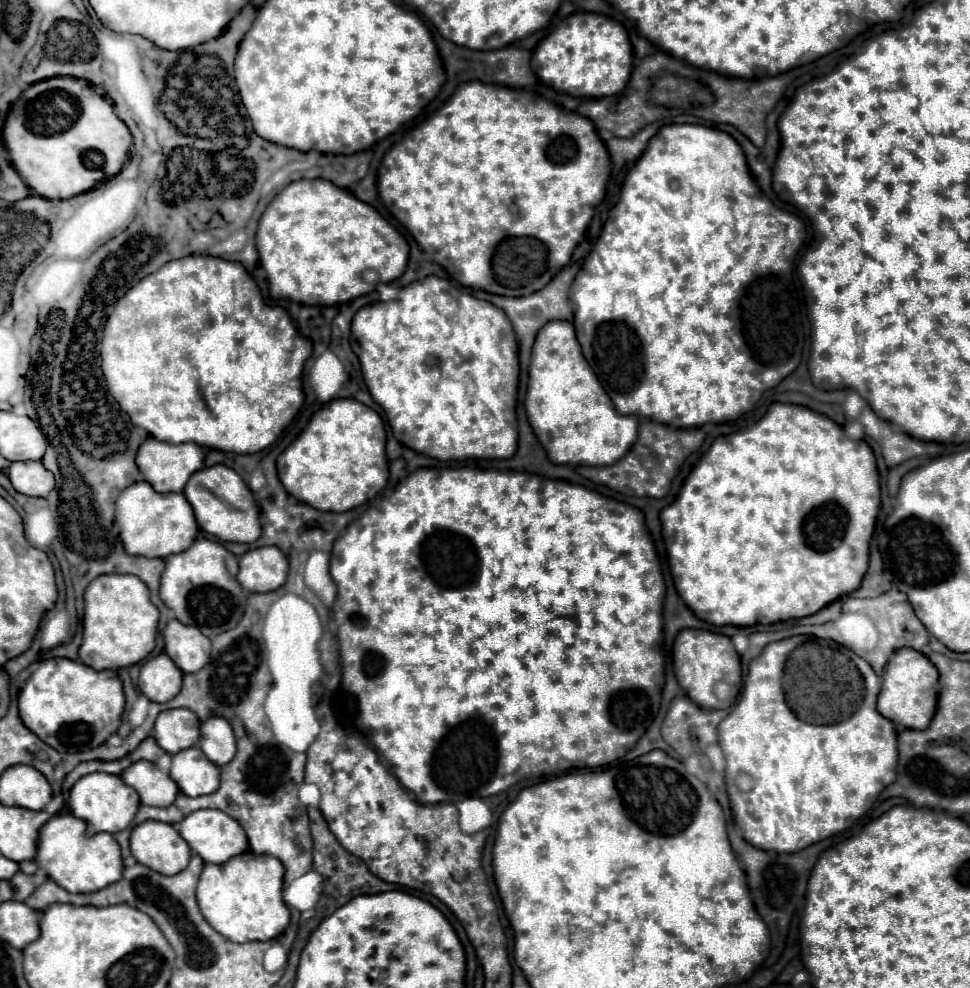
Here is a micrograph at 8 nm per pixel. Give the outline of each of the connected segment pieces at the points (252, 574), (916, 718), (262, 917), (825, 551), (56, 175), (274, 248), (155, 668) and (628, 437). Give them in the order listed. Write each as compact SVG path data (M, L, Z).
M263 546L239 558L237 582L247 592L273 592L287 580L287 558L277 546Z
M897 650L885 666L883 688L877 700L877 710L891 722L911 730L925 730L937 706L937 668L917 650Z
M243 852L225 864L205 864L197 884L197 904L205 920L233 942L273 940L289 924L289 908L283 902L283 864L275 856L257 856L253 852Z
M775 402L769 412L752 427L743 432L719 436L709 452L699 460L699 464L689 472L687 480L681 486L679 496L675 502L661 510L661 526L663 526L663 540L667 546L669 568L675 582L675 588L681 600L695 612L697 618L715 624L715 626L755 626L755 624L775 624L791 618L803 618L819 612L827 604L835 602L839 596L849 594L861 586L861 580L867 572L869 562L869 542L863 530L869 530L869 538L873 536L875 518L881 504L881 490L879 490L879 474L875 466L873 450L867 442L849 440L841 426L837 426L827 416L813 412L805 406L795 404L779 404Z
M47 78L31 84L13 104L3 126L3 142L11 156L11 164L25 184L39 196L49 200L73 198L91 190L97 182L113 178L127 162L131 134L117 118L113 106L99 96L93 86L79 78Z
M297 180L283 188L265 208L257 228L257 252L267 272L269 296L273 300L293 300L307 306L335 306L373 292L373 284L365 284L361 274L367 268L379 272L381 282L397 280L407 266L409 246L403 236L379 216L379 212L357 200L349 190L341 190L329 180Z
M159 654L143 664L137 684L151 702L167 702L181 690L181 680L183 672L167 654Z
M563 320L545 324L535 338L525 412L553 464L609 466L623 458L637 438L637 418L617 414L611 398L607 398L607 392L599 386L595 372L579 350L573 324Z

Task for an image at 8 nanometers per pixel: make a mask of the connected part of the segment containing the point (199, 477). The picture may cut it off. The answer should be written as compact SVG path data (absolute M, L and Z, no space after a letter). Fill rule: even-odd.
M215 464L211 468L201 468L189 478L183 494L187 496L189 504L193 506L197 524L203 532L215 536L221 542L251 544L259 538L261 524L259 524L259 510L255 506L253 492L239 478L239 474L235 470L231 470L223 464Z

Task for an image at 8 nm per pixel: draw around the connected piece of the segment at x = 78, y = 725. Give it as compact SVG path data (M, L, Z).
M51 658L27 678L17 698L19 716L23 724L43 742L59 752L81 752L101 746L121 724L125 706L123 684L117 672L97 672L83 662L69 658Z

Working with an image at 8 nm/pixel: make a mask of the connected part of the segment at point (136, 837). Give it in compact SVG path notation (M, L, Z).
M147 820L143 824L137 824L131 832L129 844L131 854L139 864L165 876L173 876L185 870L191 858L187 842L171 824L165 822Z

